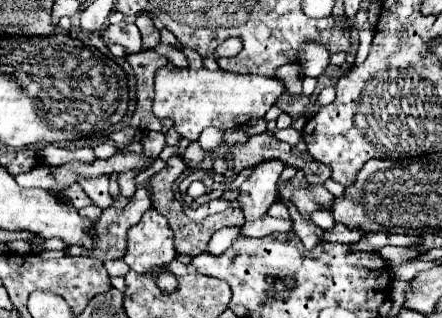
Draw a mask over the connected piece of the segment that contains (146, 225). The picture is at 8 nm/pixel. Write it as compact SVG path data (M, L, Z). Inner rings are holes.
M148 209L148 211L144 213L142 221L130 229L128 241L130 241L128 253L126 253L126 257L124 257L124 261L128 263L128 267L134 269L134 271L140 273L140 275L146 275L146 273L152 275L154 281L156 281L156 285L158 285L164 293L176 291L176 289L178 289L178 287L176 287L176 285L178 285L178 283L176 283L176 277L174 277L168 269L164 269L164 267L170 265L170 263L176 259L176 255L178 255L176 249L174 249L172 229L170 229L166 217L162 217L156 209Z

